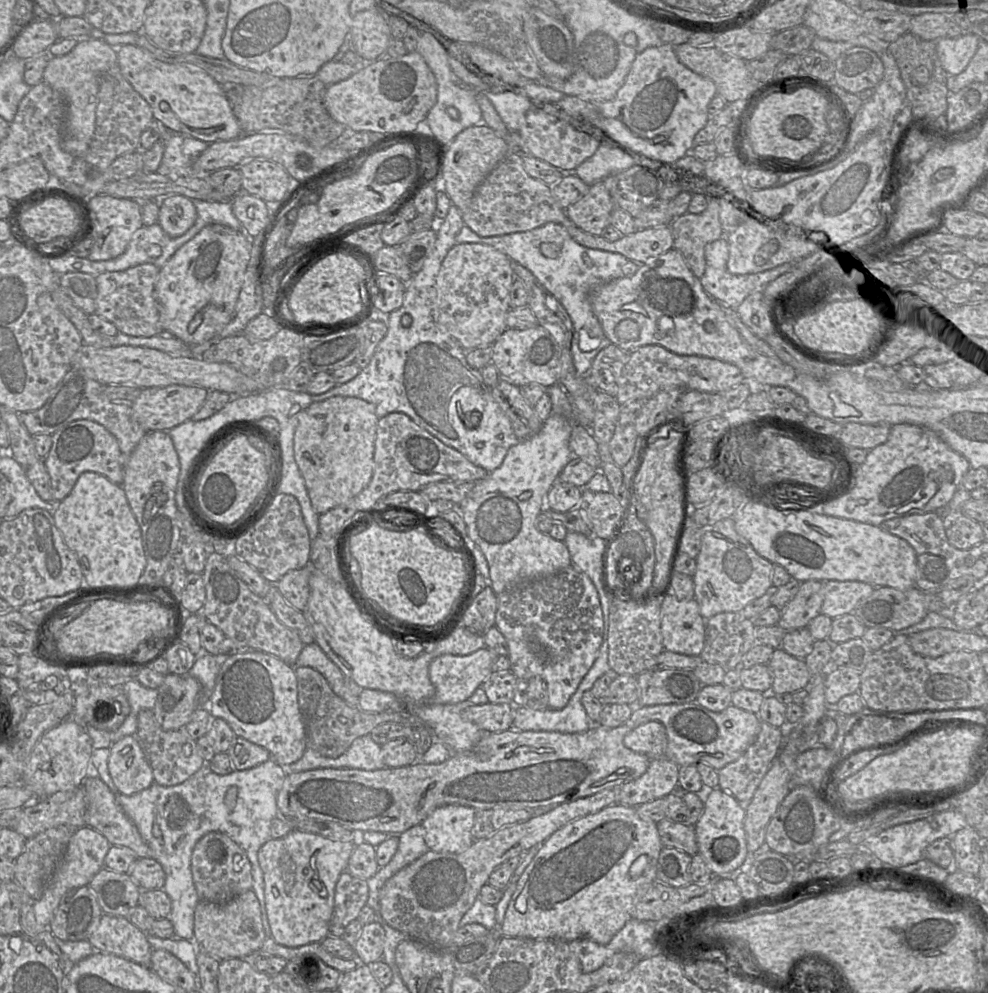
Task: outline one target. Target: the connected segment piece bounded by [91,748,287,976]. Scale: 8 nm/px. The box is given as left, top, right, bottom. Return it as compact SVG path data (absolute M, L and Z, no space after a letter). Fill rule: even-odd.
M109 748L93 749L91 771L114 793L123 811L150 847L152 858L161 864L165 872L163 890L171 899L172 908L168 919L173 924L174 937L164 939L148 934L147 939L153 949L169 951L194 975L198 976L197 954L199 950L193 941L194 912L199 902L191 872L194 846L205 834L216 831L226 834L241 847L251 863L251 889L258 898L261 915L263 915L264 878L258 862L258 851L271 839L271 822L278 816L277 795L282 788L287 770L273 759L250 769L233 770L227 775L218 775L205 768L181 784L162 786L154 782L137 794L124 795L117 790L109 774L109 755ZM231 786L238 789L233 810L228 809L224 804L225 793Z

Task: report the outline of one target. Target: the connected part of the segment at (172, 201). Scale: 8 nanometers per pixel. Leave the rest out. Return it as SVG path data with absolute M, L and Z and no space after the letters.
M176 194L159 200L158 224L170 237L185 234L196 219L197 210L192 199Z

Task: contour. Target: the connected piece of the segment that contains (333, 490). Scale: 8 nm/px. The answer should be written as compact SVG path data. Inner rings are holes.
M333 396L310 404L299 415L294 432L294 459L317 514L323 514L359 494L370 482L374 469L374 449L378 417L375 405L356 397Z

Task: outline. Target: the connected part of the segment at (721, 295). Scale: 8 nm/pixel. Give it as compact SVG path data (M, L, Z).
M726 237L706 244L704 248L705 272L700 278L703 289L714 298L721 306L728 306L737 310L744 299L753 292L762 292L765 286L778 278L780 275L795 269L794 263L784 263L773 269L769 269L753 274L731 274L727 270L727 261L729 257L729 248Z

